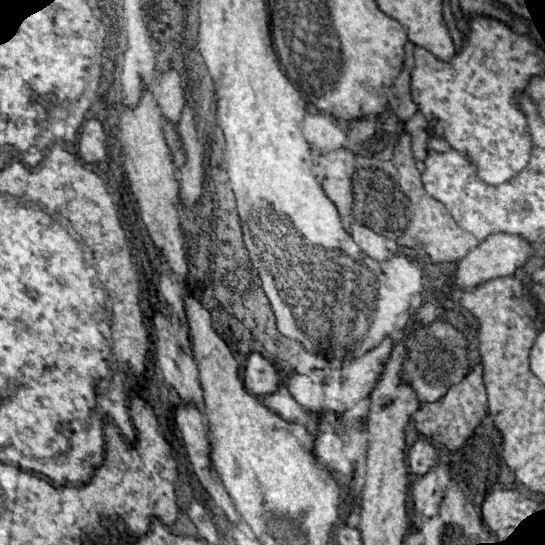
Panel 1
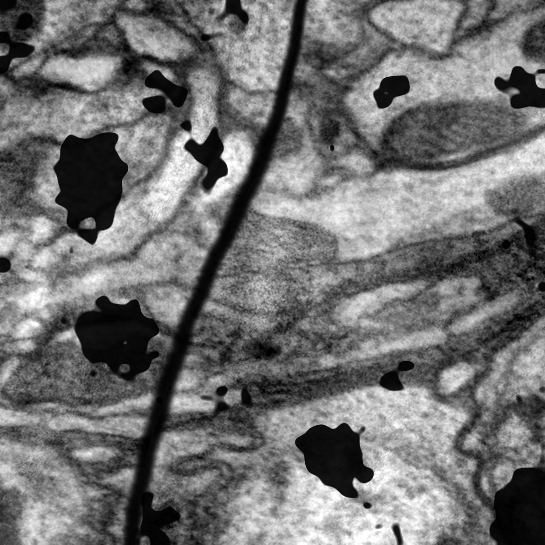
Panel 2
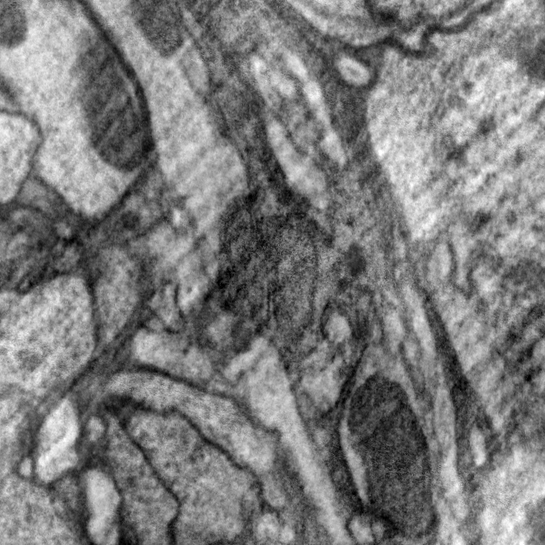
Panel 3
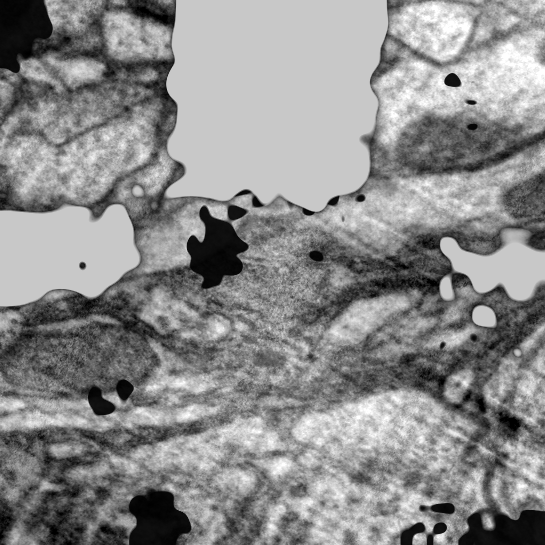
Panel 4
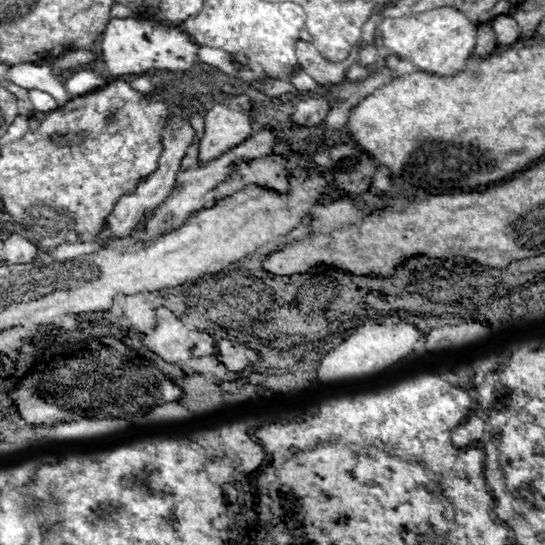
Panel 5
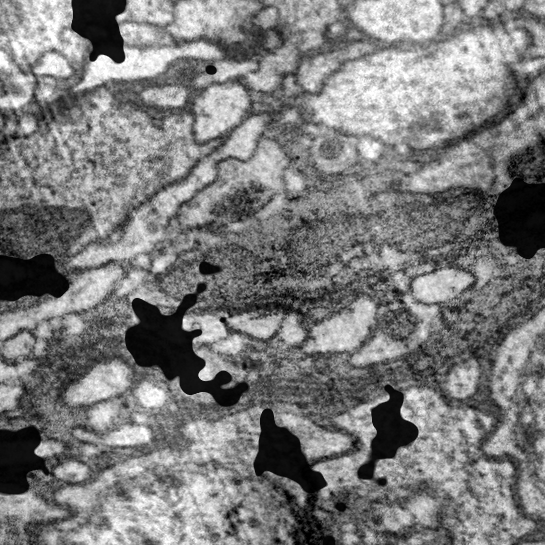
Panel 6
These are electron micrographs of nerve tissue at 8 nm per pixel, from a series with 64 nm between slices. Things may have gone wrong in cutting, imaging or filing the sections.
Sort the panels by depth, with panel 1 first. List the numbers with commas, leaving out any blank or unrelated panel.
1, 2, 3, 4, 5, 6

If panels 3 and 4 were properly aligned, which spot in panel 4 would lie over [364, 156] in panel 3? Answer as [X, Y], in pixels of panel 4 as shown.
[374, 381]

